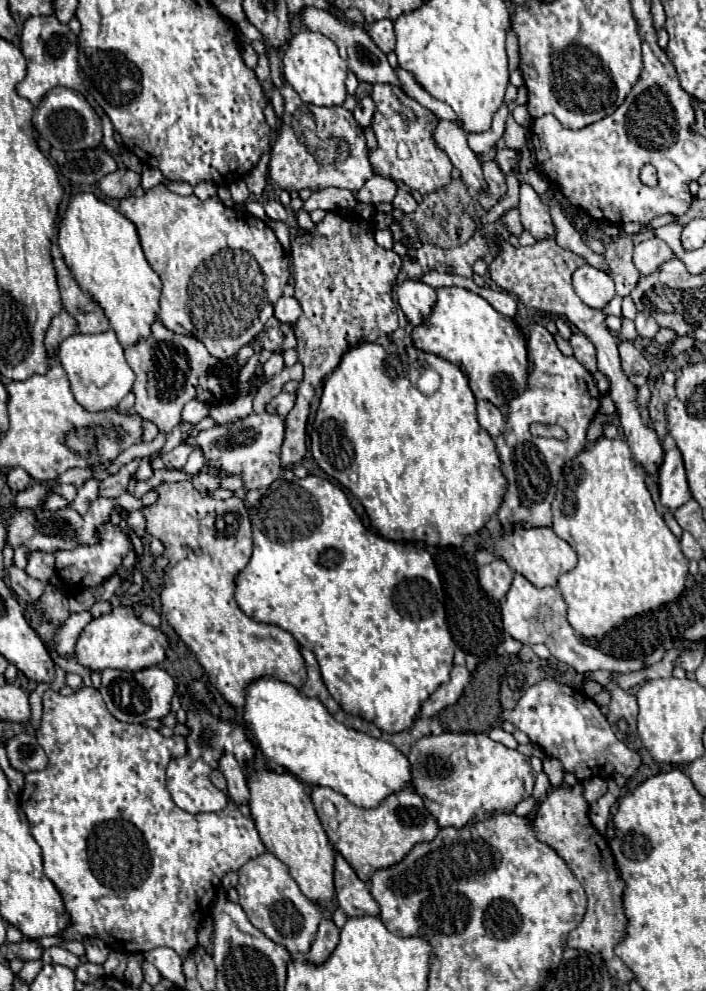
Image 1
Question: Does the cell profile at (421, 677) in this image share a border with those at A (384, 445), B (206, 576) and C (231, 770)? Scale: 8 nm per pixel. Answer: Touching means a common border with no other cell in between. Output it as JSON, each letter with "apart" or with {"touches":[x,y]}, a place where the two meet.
{"A":{"touches":[400,541]},"B":{"touches":[234,588]},"C":"apart"}

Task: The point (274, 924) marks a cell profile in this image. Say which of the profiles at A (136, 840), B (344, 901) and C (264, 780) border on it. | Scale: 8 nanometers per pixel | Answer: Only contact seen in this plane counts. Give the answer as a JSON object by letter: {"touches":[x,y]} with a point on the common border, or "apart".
{"A":{"touches":[250,859]},"B":"apart","C":{"touches":[296,880]}}

